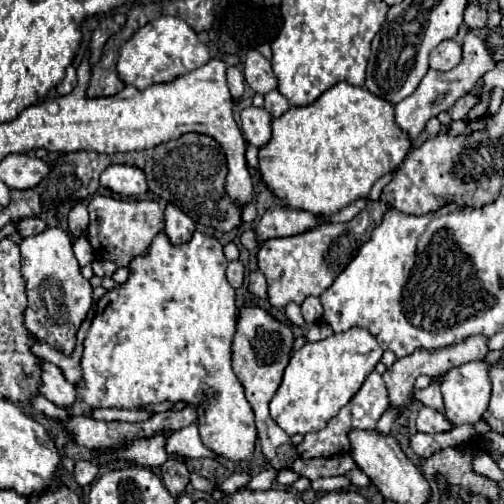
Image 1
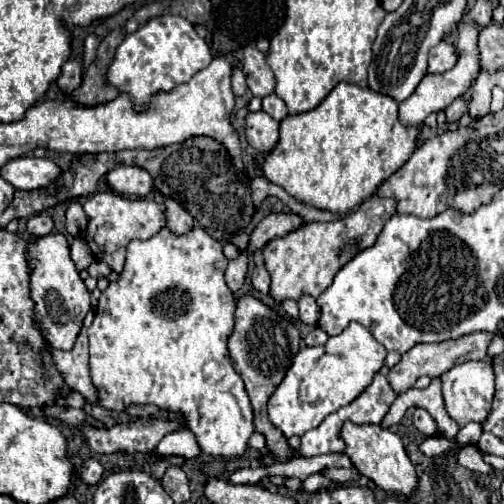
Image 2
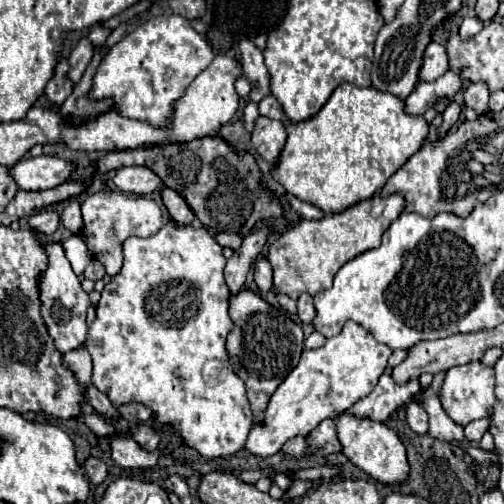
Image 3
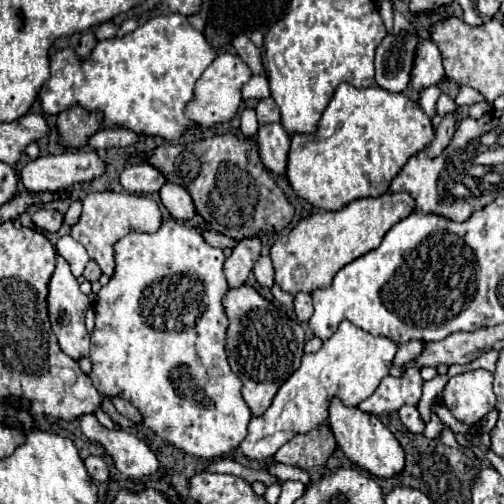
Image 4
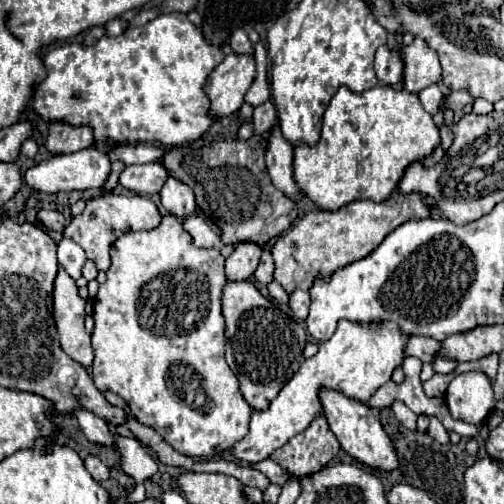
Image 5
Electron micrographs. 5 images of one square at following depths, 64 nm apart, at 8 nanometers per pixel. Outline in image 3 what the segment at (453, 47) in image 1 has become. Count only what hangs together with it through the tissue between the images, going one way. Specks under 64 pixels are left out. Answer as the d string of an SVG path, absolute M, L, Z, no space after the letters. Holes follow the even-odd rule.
M432 42L424 54L424 66L420 70L420 80L432 82L440 78L444 72L448 72L448 52L444 44Z

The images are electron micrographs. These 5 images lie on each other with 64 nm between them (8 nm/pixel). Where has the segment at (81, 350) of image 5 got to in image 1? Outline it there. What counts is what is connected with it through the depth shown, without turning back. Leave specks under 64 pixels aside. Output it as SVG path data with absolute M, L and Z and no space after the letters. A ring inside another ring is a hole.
M46 228L36 236L24 238L18 248L22 256L22 276L26 282L28 296L28 308L24 310L24 326L38 340L70 356L76 346L76 332L92 304L92 286L80 274L78 260L72 252L72 240L62 228ZM48 326L54 340L48 340Z

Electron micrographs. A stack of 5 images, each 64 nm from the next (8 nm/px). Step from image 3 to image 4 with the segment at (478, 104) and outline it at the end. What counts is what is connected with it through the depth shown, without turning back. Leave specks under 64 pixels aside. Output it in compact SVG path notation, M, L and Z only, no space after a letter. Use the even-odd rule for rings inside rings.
M464 86L456 96L456 106L464 106L464 104L472 106L476 102L484 102L484 96L480 96L480 92L476 92L474 88L468 88L468 86Z

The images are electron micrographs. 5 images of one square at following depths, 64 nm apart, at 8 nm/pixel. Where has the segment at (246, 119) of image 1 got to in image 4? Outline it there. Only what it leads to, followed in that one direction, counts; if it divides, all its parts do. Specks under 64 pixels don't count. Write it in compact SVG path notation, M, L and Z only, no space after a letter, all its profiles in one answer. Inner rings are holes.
M280 122L260 126L256 134L256 144L264 166L282 178L286 170L288 148L290 148L290 136L284 130L284 126Z

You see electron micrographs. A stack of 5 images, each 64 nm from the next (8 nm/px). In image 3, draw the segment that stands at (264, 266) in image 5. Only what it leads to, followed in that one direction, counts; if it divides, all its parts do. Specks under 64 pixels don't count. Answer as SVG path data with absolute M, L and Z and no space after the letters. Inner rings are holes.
M258 260L254 266L254 282L260 292L272 290L272 266L268 260Z

